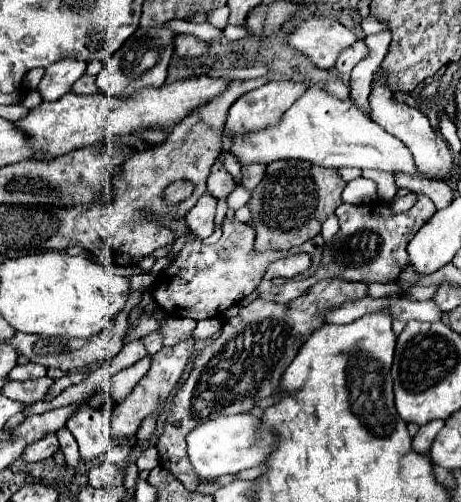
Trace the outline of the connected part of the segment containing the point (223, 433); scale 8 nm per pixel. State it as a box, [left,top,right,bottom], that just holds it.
[188,414,272,480]

